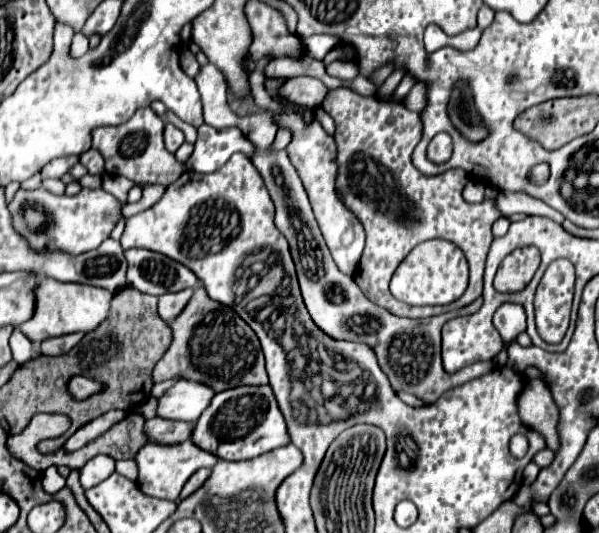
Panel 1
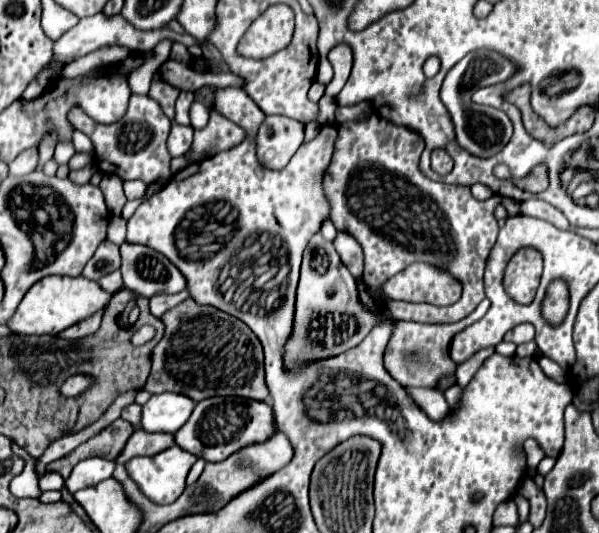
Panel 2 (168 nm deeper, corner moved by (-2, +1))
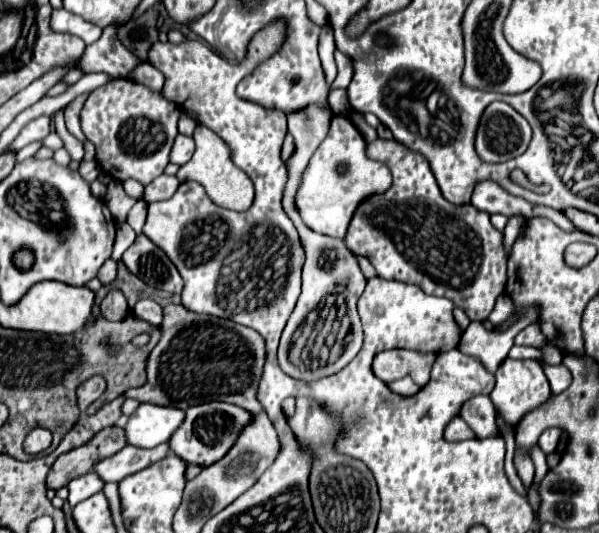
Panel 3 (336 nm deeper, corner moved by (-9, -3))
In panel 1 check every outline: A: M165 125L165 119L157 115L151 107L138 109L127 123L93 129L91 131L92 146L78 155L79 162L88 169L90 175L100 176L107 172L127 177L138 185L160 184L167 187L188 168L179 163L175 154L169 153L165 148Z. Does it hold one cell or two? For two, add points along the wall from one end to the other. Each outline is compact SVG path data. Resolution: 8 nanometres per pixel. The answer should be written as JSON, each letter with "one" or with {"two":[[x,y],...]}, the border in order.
{"A":{"two":[[91,146],[102,156],[104,171]]}}

